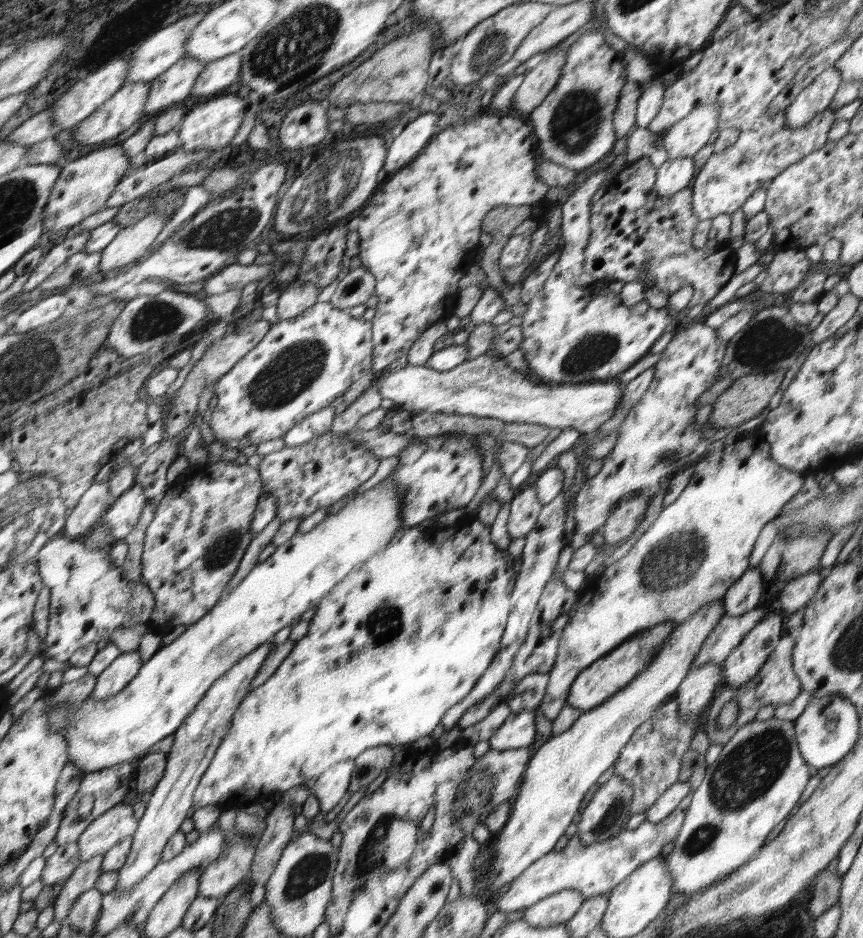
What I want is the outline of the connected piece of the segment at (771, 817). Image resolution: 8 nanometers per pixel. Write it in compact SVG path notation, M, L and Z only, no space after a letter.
M776 717L769 718L767 720L754 719L742 726L741 729L736 731L736 734L723 745L723 749L716 759L716 762L707 765L705 772L705 777L700 783L700 786L696 788L691 794L691 804L687 809L685 819L683 820L683 825L680 827L678 836L675 838L674 849L667 855L664 856L667 862L667 869L671 874L673 885L671 886L671 894L676 893L691 895L694 891L700 890L703 886L710 886L710 884L728 876L728 874L734 872L742 864L745 864L752 858L752 856L760 850L764 845L764 841L768 838L768 834L772 832L773 828L776 828L778 824L781 824L785 818L788 818L788 814L792 812L793 808L800 802L800 795L804 792L806 785L808 784L810 778L810 766L801 757L801 752L799 751L794 722L788 720L776 719Z

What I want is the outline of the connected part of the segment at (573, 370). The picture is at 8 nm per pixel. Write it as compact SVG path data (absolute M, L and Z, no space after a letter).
M608 162L605 167L592 172L562 205L561 242L563 248L558 262L545 280L543 290L539 292L538 296L532 298L530 303L526 304L527 310L522 317L521 325L524 338L519 344L519 348L524 352L524 360L528 362L529 376L540 383L579 385L618 376L624 370L630 369L636 360L640 361L642 356L646 356L646 352L663 334L671 333L670 326L674 330L679 324L678 318L670 314L666 308L650 307L646 300L629 307L622 302L620 295L612 293L607 287L600 294L594 290L584 294L585 287L577 285L578 278L583 273L585 248L589 244L589 236L592 232L589 223L592 213L590 203L594 194L604 184L610 165L611 163Z

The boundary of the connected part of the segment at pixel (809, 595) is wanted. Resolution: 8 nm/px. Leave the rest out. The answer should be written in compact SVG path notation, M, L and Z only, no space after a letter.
M819 570L788 581L778 596L781 610L797 615L804 606L808 606L810 600L814 600L814 594L822 586L822 581Z

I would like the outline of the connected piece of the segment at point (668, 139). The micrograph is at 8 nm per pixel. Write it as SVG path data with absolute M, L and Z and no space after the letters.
M713 102L698 107L680 122L676 122L665 137L662 146L666 149L667 160L693 156L707 144L714 132L718 132L722 104Z

